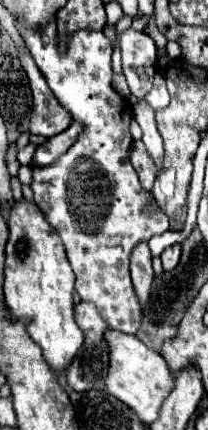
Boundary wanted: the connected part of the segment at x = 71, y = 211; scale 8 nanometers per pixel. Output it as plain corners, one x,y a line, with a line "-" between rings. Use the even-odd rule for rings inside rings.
50,20
40,30
26,30
24,26
16,24
38,70
44,74
50,90
58,98
58,102
70,110
72,118
84,124
84,132
76,140
76,144
62,154
56,162
48,166
32,166
32,192
36,206
44,212
46,220
56,228
60,234
66,256
72,264
72,270
76,274
76,292
82,300
94,302
98,308
98,314
102,320
120,332
134,334
142,320
142,310
138,296
134,294
134,286
130,280
130,250
136,246
136,242
150,240
154,234
162,234
168,230
168,216
158,212
144,212
144,208
152,202
152,192
144,190
136,170
130,164
130,148
132,148
132,134
130,134
130,120
132,120
132,104
122,98
112,88
112,46
108,38
102,32
90,32
90,30
78,30
70,34
66,40
66,52
58,50
60,38
56,22

